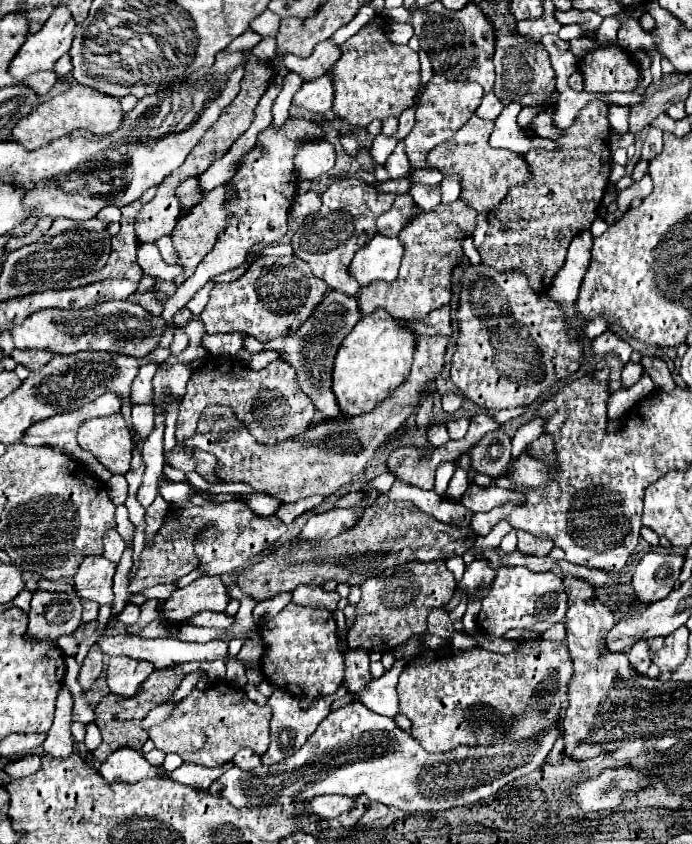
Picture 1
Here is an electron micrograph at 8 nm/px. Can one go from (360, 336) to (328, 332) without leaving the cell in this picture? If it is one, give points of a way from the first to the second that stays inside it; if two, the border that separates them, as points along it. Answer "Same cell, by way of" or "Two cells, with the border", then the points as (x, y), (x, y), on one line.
Two cells, with the border (346, 415), (343, 414), (337, 402), (337, 397), (333, 392), (333, 366), (341, 342), (351, 333), (355, 324), (359, 323), (362, 315)

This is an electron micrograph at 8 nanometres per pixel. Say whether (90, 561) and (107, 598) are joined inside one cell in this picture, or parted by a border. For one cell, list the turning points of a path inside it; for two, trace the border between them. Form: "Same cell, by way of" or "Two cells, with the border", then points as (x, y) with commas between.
Same cell, by way of (90, 568)

